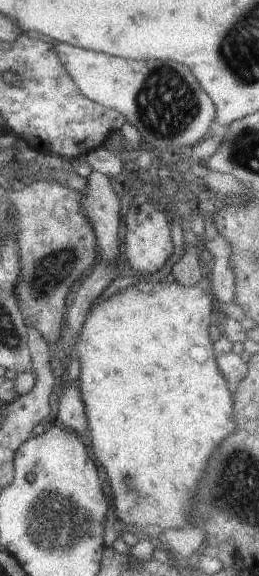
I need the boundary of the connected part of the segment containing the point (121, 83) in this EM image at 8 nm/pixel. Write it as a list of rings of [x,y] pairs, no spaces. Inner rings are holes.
[[[58,43],[54,47],[77,88],[89,100],[124,114],[126,121],[137,128],[147,147],[153,150],[191,148],[211,134],[215,104],[199,86],[189,68],[171,60],[127,62],[125,58],[67,43]]]

